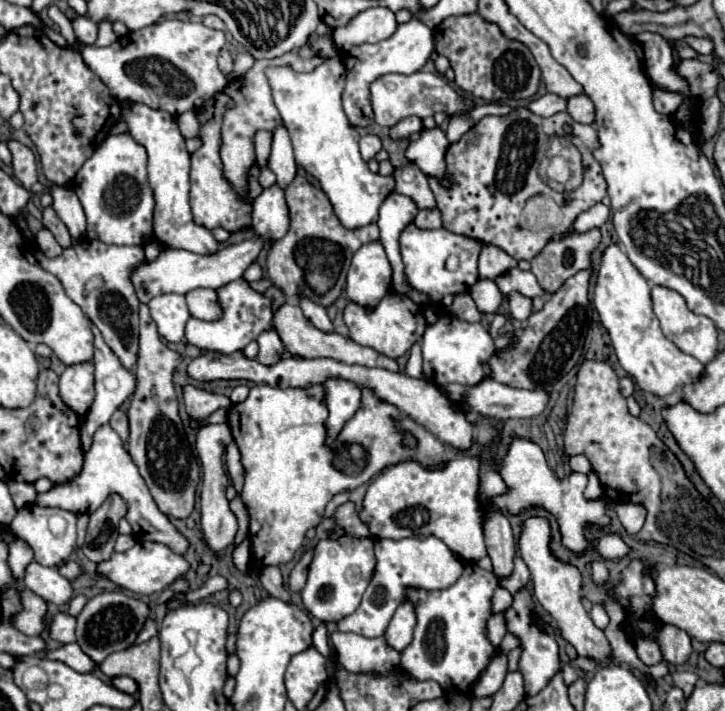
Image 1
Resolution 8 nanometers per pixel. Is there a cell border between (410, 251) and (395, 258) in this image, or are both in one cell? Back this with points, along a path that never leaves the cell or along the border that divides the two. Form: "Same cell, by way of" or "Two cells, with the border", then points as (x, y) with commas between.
Two cells, with the border (414, 224), (405, 227), (399, 239), (404, 276), (409, 287), (412, 287), (427, 298), (428, 305)

